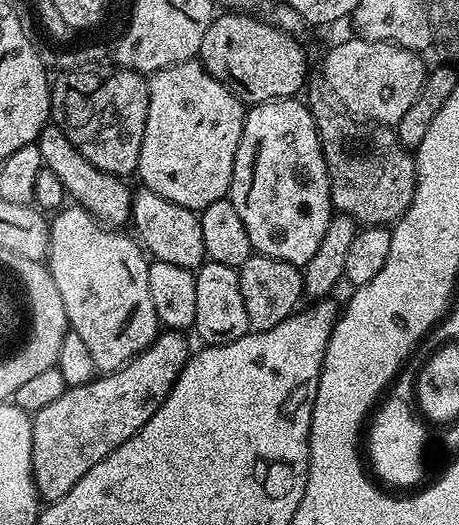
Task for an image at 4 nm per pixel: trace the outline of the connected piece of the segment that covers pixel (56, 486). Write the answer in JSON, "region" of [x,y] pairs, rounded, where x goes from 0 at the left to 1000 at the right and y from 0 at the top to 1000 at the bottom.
{"region":[[[357,629],[266,701],[218,712],[187,731],[146,737],[118,770],[100,770],[100,777],[68,790],[70,912],[81,943],[98,958],[144,945],[214,876],[275,846],[344,785],[414,680],[401,644],[407,642],[390,629]]]}

